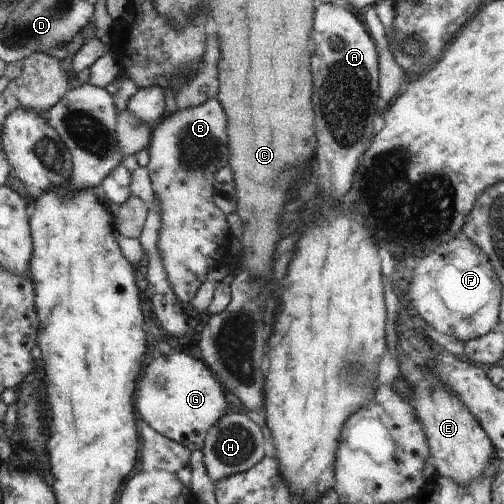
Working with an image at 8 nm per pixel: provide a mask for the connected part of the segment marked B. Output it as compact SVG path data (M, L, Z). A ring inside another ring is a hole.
M208 100L197 107L167 113L154 127L150 144L147 146L149 163L146 167L153 184L156 198L160 200L160 226L158 235L158 252L160 252L164 270L168 276L176 300L190 303L196 296L198 288L206 281L208 270L214 270L222 260L218 246L222 238L228 238L226 216L212 204L212 174L226 164L228 146L226 146L226 116L218 100Z

